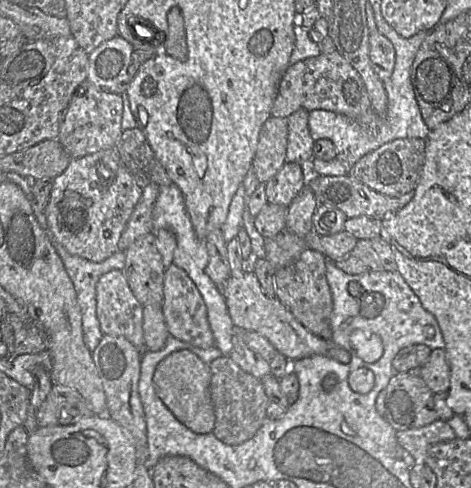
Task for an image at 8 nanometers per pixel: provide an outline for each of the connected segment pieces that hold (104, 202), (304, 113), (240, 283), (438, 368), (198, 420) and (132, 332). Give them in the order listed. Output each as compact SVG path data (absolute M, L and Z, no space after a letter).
M99 151L71 159L65 171L52 180L50 199L44 214L50 232L68 253L93 262L102 262L119 250L119 240L141 194L140 184L121 164L115 152Z
M300 108L287 118L288 144L286 151L286 163L294 162L303 164L313 157L314 140L311 137L308 118L309 111Z
M246 270L241 277L231 276L221 289L232 323L240 331L251 330L263 335L290 361L312 355L324 355L341 363L348 363L351 354L336 345L332 339L324 339L308 331L275 296L268 297L252 270Z
M432 349L429 360L417 373L434 393L446 394L450 387L450 366L445 349Z
M177 350L157 365L153 375L156 395L176 419L196 434L209 434L215 426L215 411L209 391L209 367L189 350Z
M112 270L103 274L96 286L97 319L104 335L127 339L141 351L145 350L143 334L144 306L133 295L121 270Z

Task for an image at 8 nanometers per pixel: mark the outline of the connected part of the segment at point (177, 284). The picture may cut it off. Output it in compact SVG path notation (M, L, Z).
M174 264L164 271L163 299L160 306L170 336L201 349L215 347L205 303L186 272Z

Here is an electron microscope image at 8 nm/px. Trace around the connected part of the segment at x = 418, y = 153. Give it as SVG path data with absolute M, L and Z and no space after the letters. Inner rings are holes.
M399 138L389 141L358 160L348 173L358 182L390 197L412 192L421 175L425 162L426 139Z

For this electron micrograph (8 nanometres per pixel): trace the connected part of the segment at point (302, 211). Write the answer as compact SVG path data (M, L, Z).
M305 185L287 207L285 229L299 237L305 237L313 230L313 214L318 205L313 191Z

